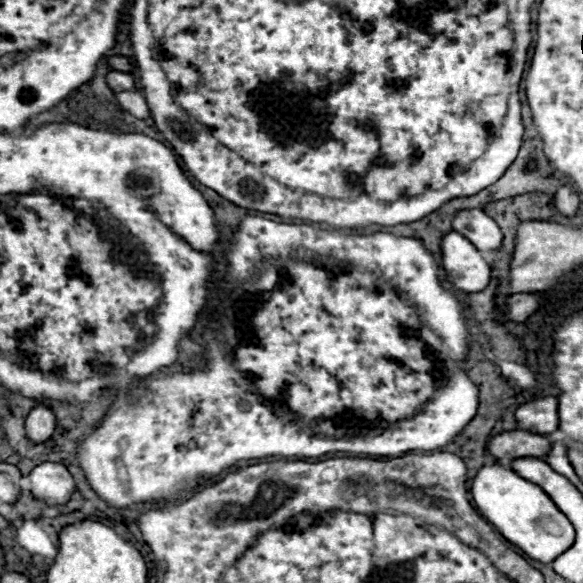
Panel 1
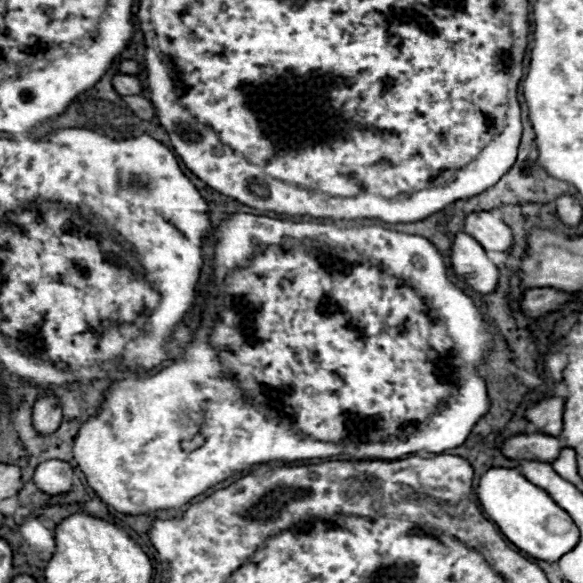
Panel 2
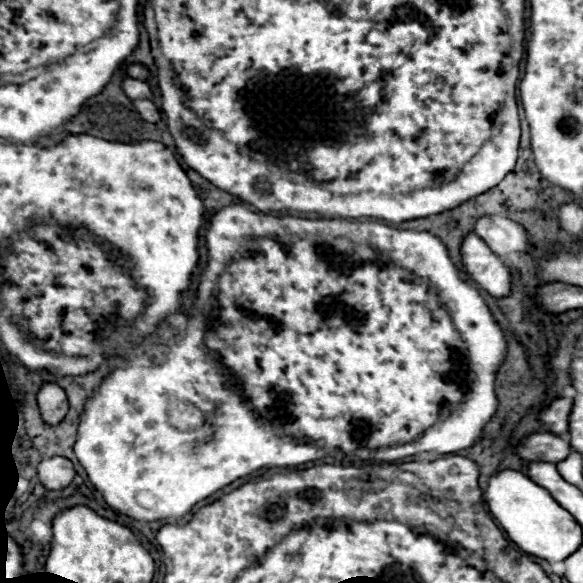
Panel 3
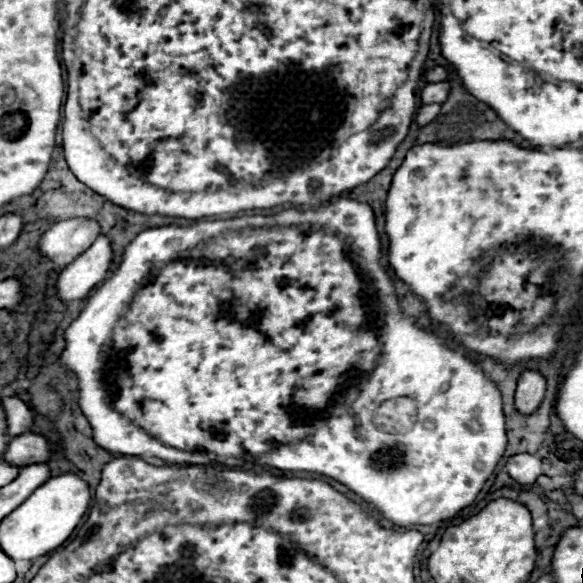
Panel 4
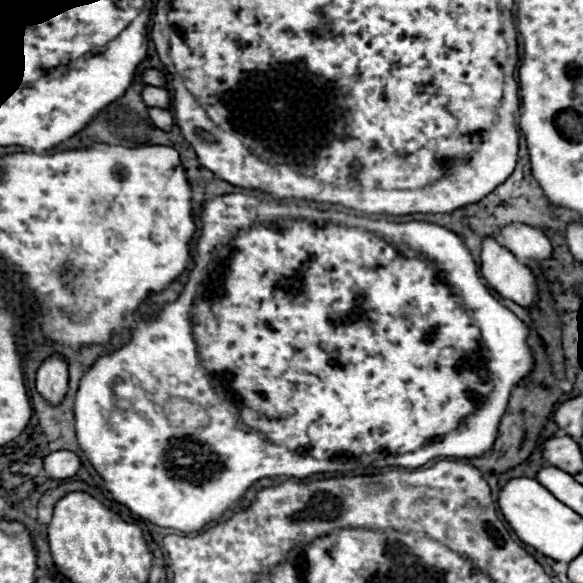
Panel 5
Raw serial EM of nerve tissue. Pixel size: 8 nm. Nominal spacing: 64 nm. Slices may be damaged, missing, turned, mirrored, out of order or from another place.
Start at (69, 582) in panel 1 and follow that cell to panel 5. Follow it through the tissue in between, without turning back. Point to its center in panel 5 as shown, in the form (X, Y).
(99, 555)

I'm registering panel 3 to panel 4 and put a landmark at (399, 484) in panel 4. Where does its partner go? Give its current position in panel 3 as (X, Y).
(183, 484)

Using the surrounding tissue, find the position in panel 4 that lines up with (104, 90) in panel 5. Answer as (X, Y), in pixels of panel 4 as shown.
(478, 90)

